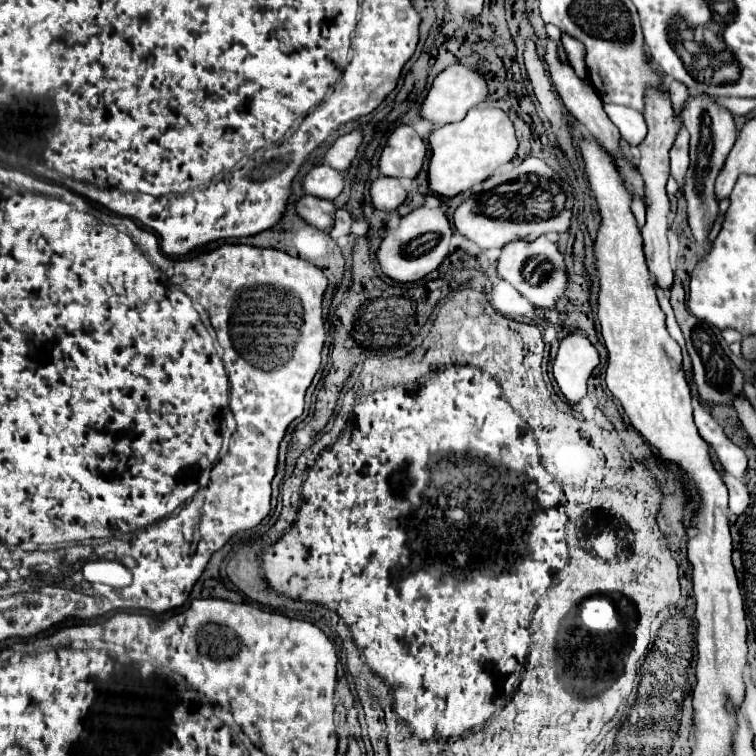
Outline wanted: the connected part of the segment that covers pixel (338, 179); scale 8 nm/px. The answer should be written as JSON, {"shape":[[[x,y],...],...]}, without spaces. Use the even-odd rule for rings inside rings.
{"shape":[[[317,165],[305,175],[301,187],[307,195],[335,199],[343,189],[343,175],[341,171],[331,169],[329,165]]]}

